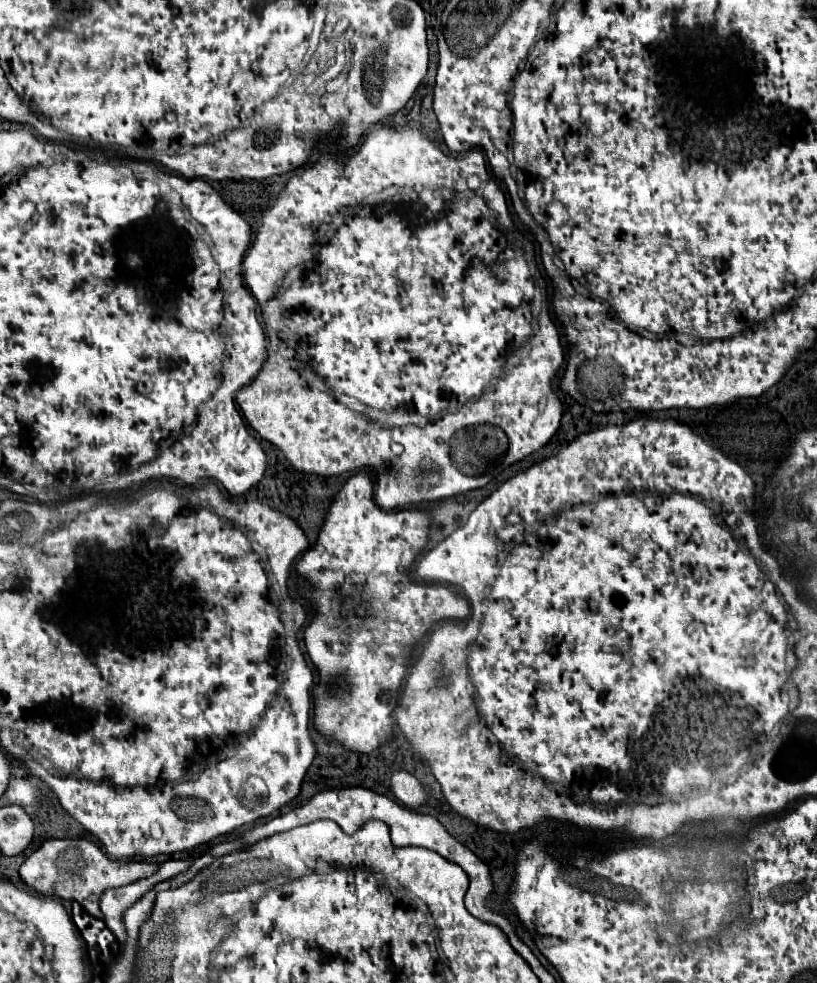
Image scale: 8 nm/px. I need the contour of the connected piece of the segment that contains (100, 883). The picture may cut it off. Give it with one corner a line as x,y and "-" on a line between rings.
66,838
66,840
46,840
36,852
32,852
26,862
20,866
20,878
40,894
56,894
64,900
76,900
90,916
102,918
98,900
100,894
108,888
126,886
138,878
154,874
156,864
136,862
136,860
114,860
108,858
100,846
84,838

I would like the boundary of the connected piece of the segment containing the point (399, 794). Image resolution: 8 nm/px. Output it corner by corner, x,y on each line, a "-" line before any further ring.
398,770
392,774
390,790
408,808
418,808
426,798
424,786
410,772
404,772
404,770

